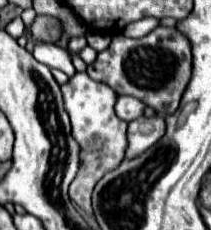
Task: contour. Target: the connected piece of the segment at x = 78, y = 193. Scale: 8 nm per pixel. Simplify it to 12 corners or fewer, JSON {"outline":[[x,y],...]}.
{"outline":[[76,72],[64,104],[82,148],[70,198],[92,214],[96,182],[126,154],[116,92]]}

